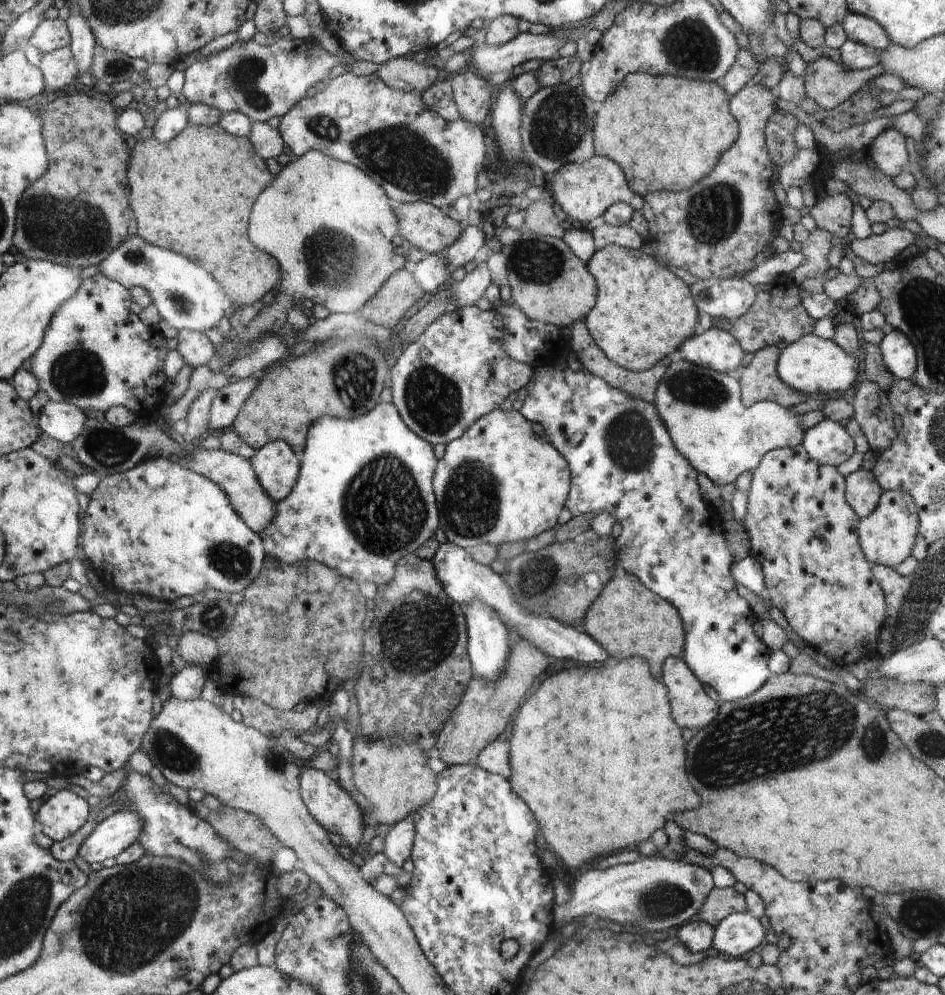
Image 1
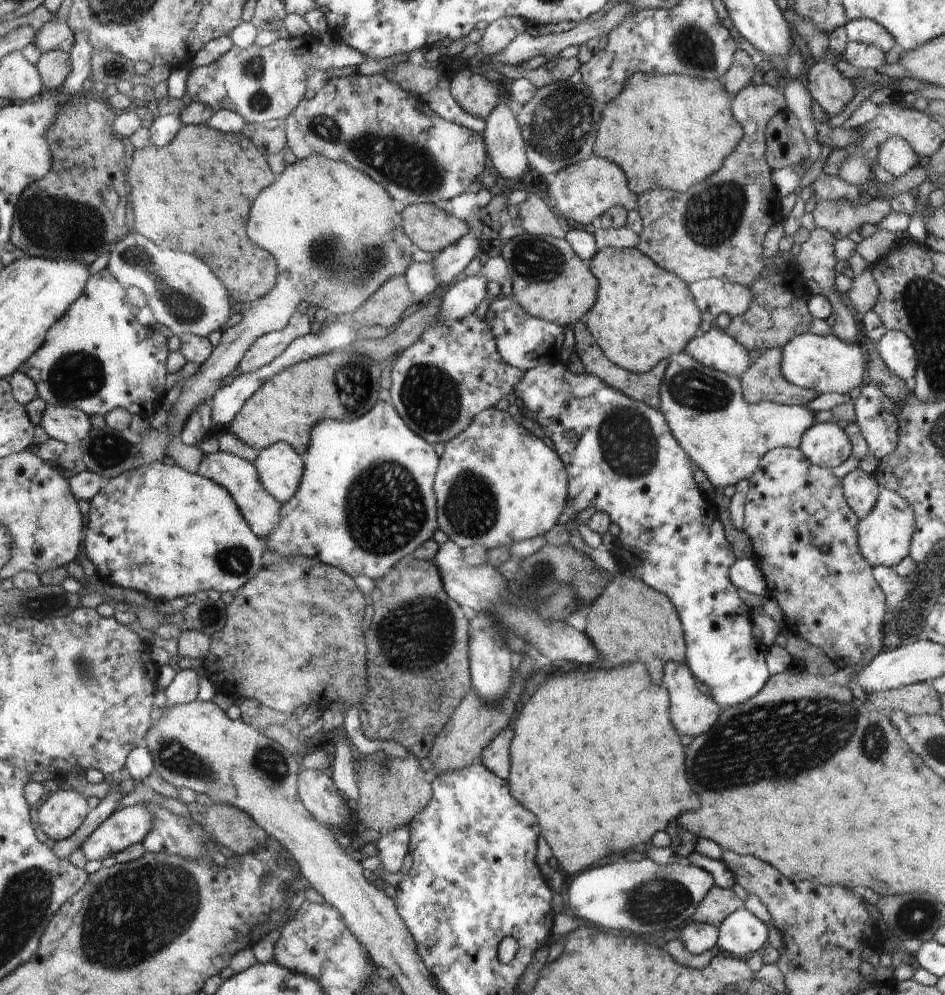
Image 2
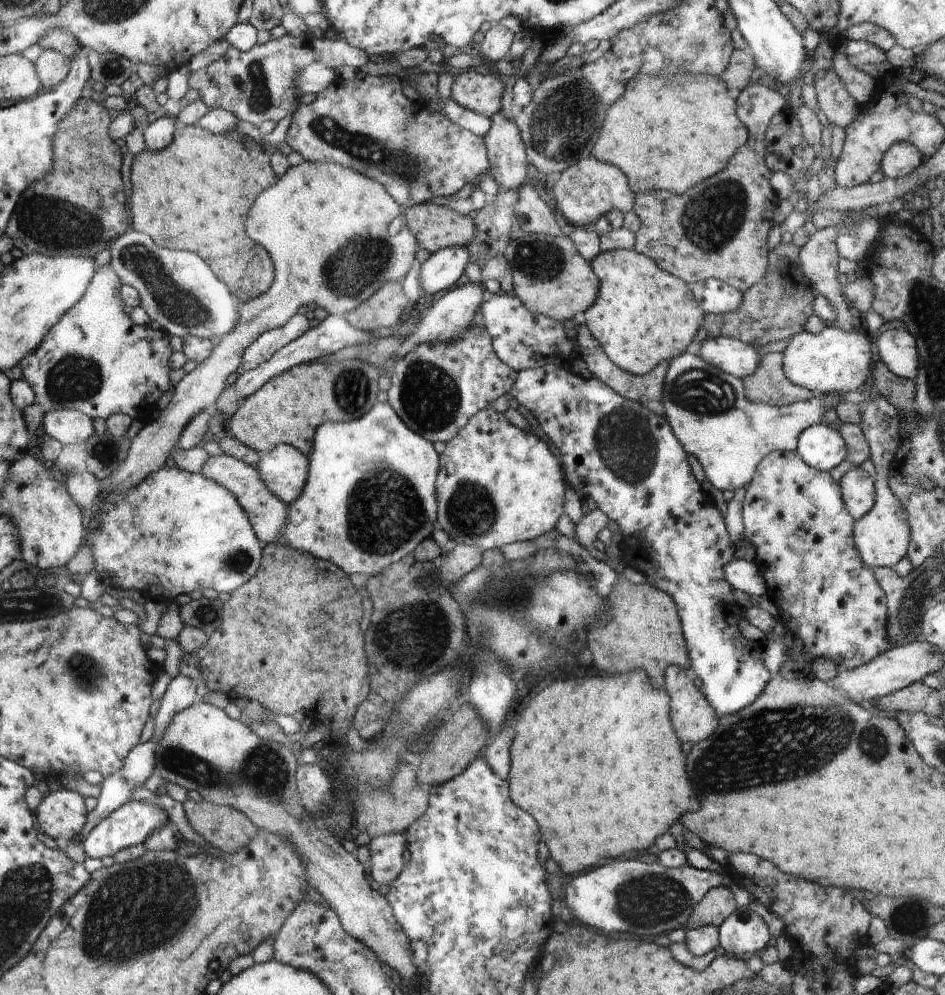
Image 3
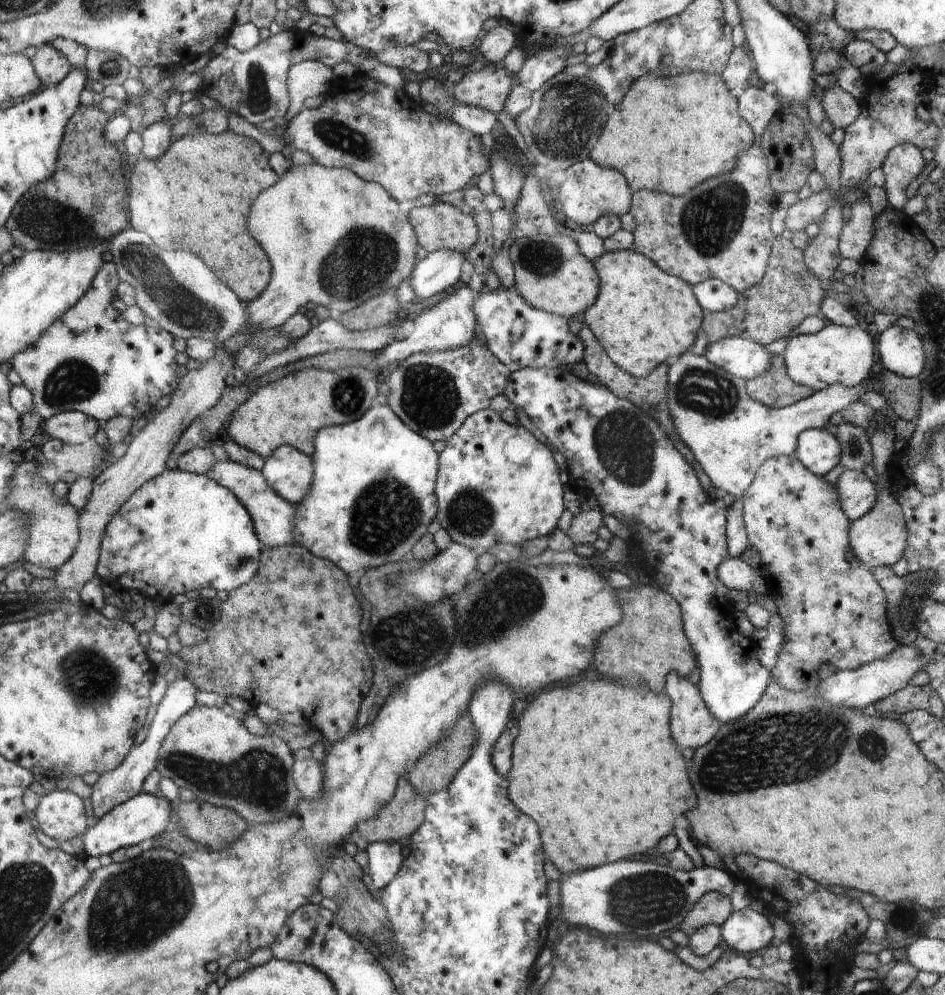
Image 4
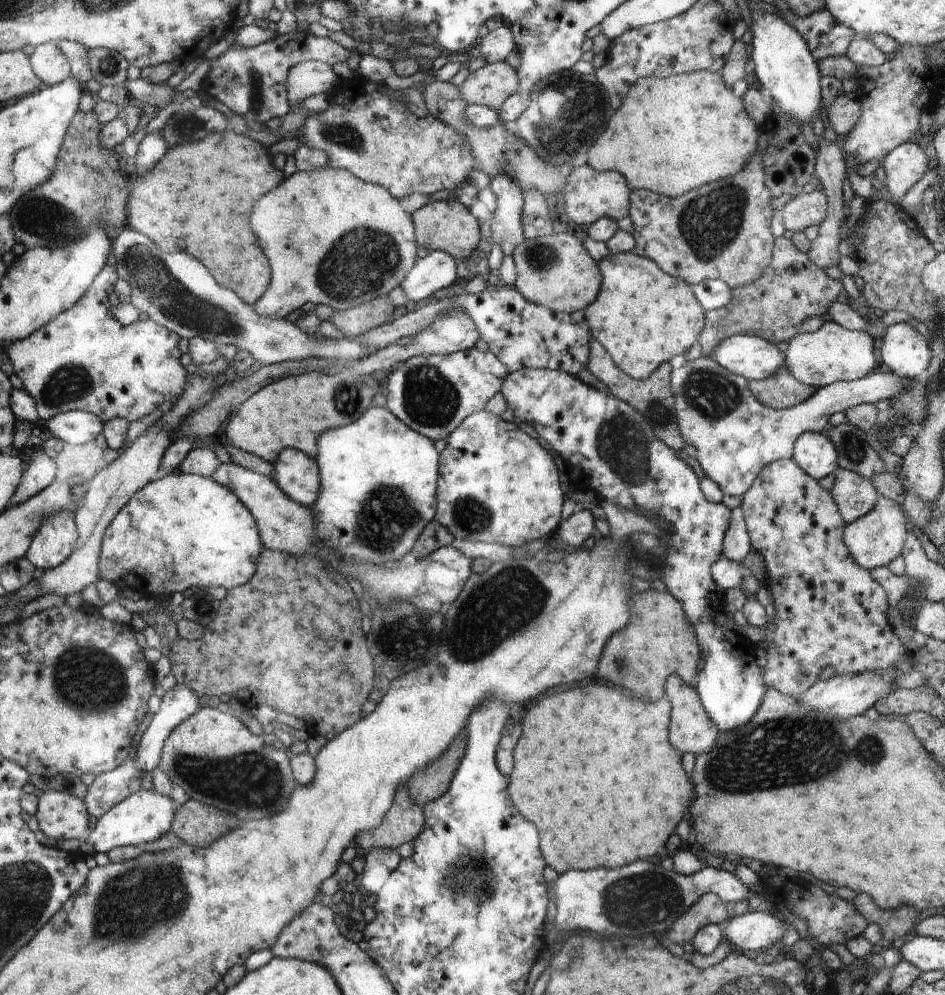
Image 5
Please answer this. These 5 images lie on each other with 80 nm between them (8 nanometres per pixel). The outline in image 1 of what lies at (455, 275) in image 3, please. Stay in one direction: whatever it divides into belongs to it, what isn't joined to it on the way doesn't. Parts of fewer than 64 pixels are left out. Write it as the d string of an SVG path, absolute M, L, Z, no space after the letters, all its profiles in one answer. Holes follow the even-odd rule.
M466 225L464 232L446 251L439 253L447 260L451 270L463 267L476 256L476 252L485 244L484 233L472 225Z

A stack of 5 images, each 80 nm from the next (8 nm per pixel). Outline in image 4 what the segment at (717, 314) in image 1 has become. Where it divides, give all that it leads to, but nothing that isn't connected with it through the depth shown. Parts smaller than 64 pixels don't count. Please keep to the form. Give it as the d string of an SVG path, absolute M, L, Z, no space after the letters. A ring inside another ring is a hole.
M707 279L696 284L695 296L706 312L721 312L732 308L737 302L737 293L717 279Z

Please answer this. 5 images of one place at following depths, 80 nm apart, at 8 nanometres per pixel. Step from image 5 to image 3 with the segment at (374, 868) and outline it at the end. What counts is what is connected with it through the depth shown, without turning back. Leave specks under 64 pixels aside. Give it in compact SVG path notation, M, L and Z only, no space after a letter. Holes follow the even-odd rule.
M405 834L380 835L369 843L372 876L377 887L390 884L405 867L402 853L407 848Z

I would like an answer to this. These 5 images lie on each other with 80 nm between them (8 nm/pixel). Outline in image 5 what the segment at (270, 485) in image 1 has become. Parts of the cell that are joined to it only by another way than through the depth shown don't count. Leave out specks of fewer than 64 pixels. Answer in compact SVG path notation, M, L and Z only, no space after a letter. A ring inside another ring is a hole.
M284 448L272 463L270 477L296 503L314 507L323 490L319 464L306 453Z

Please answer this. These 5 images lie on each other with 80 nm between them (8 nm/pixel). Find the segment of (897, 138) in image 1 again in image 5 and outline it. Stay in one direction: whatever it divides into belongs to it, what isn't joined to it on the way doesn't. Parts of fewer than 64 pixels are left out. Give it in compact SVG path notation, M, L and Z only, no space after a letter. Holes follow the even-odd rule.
M918 142L903 143L896 146L881 167L886 171L884 183L894 198L902 198L922 179L928 170L928 156Z

